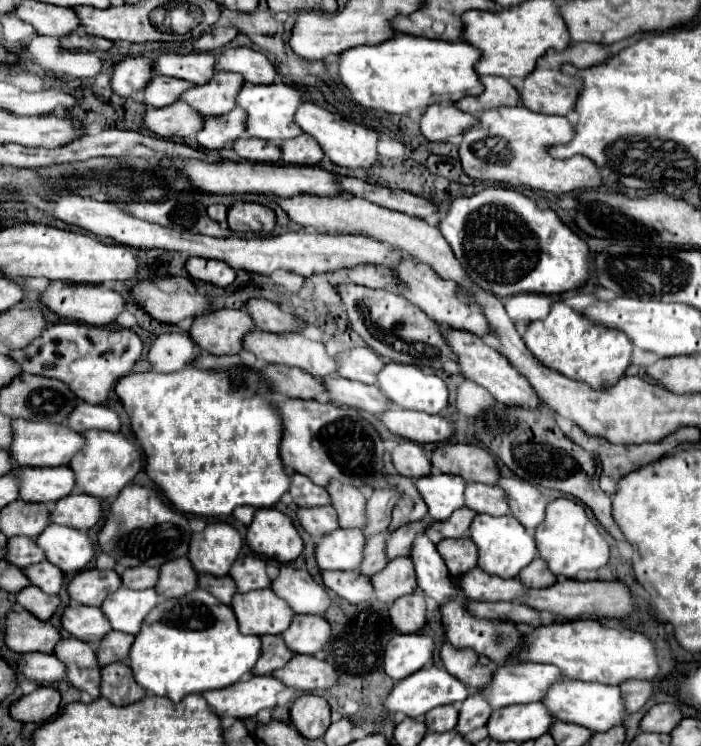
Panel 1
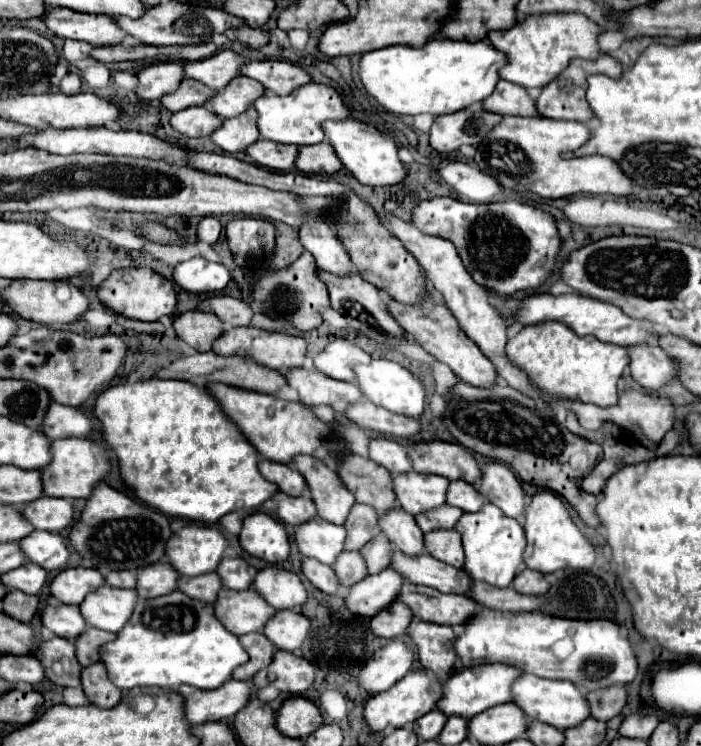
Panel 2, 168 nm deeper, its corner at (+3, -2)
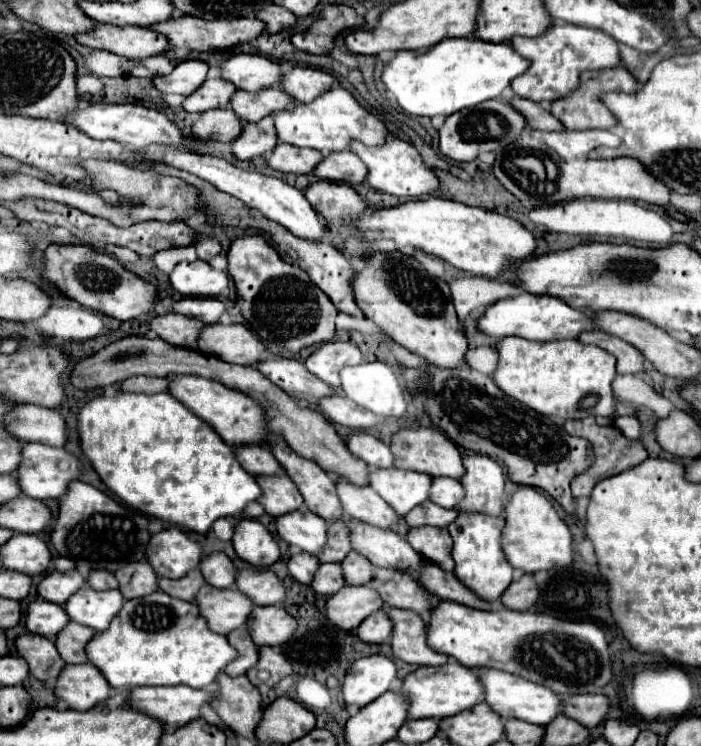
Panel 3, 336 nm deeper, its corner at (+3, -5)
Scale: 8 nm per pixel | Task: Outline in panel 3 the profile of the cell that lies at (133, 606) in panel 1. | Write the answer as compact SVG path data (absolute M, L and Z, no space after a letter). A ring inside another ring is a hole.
M82 587L82 591L76 591L62 607L70 615L70 621L92 627L94 631L106 631L110 619L122 609L122 603L124 597L118 589L96 591Z

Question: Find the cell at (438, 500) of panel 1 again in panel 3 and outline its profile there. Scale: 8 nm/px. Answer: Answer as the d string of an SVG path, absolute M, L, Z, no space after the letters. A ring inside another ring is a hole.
M372 469L368 485L398 513L406 515L414 505L422 503L428 495L432 477L404 469Z

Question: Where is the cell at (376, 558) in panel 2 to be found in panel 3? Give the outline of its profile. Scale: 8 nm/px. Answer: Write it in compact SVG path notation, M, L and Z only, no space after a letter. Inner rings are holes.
M350 551L340 565L342 565L342 575L346 579L346 585L366 585L366 583L370 583L372 563L368 559L362 559L362 555L358 555L356 551Z

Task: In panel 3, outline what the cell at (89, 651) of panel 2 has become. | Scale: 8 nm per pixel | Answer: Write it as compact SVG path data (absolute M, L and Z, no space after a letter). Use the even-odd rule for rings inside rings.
M68 623L58 635L56 635L56 649L64 663L86 663L86 643L94 637L94 629L84 627L80 623Z

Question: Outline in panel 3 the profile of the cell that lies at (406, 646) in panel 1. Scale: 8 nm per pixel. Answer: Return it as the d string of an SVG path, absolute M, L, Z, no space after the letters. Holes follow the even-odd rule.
M370 655L352 663L342 683L342 703L366 707L386 693L396 679L396 665L390 657Z

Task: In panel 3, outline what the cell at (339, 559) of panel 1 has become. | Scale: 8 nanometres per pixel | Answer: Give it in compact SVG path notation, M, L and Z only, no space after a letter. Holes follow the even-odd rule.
M306 509L278 515L276 531L278 537L284 539L288 545L312 555L318 555L322 543L326 543L326 521Z

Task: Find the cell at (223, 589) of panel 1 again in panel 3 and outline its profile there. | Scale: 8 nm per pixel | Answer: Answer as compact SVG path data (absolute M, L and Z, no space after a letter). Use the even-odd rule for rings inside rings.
M198 569L188 571L180 579L158 579L160 591L164 591L176 599L184 599L184 601L192 601L194 595L198 593L198 587L202 587L202 585L204 585L204 579Z

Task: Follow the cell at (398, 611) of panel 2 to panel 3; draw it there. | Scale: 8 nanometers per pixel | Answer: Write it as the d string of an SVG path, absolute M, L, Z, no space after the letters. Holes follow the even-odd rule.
M376 611L360 623L356 635L364 643L386 643L390 639L390 619L382 611Z

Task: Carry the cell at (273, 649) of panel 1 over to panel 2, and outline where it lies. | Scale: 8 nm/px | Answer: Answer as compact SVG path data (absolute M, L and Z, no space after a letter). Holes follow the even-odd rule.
M246 634L240 640L242 640L242 646L246 648L250 660L246 664L242 664L242 668L236 668L232 678L236 678L236 680L252 680L252 676L256 672L266 668L274 660L276 648L264 634Z

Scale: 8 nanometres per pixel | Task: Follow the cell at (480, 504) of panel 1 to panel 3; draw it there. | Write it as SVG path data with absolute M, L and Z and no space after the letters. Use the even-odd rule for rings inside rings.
M434 477L428 499L444 509L452 509L458 505L458 499L462 499L462 485L458 479Z

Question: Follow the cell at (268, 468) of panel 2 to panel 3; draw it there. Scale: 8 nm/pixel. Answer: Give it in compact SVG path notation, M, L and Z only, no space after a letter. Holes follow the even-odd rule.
M240 445L240 447L232 447L232 449L234 449L238 463L242 463L242 467L246 467L246 471L250 471L250 475L276 475L282 471L280 463L274 459L274 455L270 451L266 451L266 447Z

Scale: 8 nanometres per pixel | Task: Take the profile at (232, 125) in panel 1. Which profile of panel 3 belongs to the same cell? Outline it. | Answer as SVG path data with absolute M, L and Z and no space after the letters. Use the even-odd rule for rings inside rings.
M264 117L260 123L246 123L242 135L232 143L234 155L242 161L260 155L270 155L276 145L278 137L272 117Z

